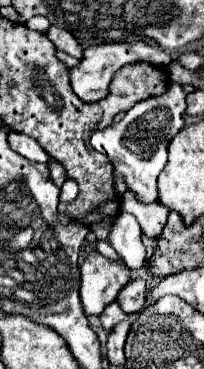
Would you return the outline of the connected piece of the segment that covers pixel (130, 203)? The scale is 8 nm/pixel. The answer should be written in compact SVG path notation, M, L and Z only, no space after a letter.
M126 192L122 196L122 210L130 212L136 216L142 234L156 240L162 234L162 228L168 220L168 210L160 204L160 202L152 202L152 204L136 204L136 196L132 196L130 192Z

